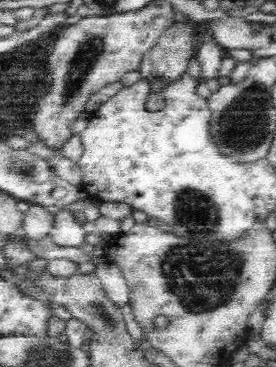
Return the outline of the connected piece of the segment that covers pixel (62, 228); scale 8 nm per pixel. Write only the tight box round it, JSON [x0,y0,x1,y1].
[49,209,85,250]

